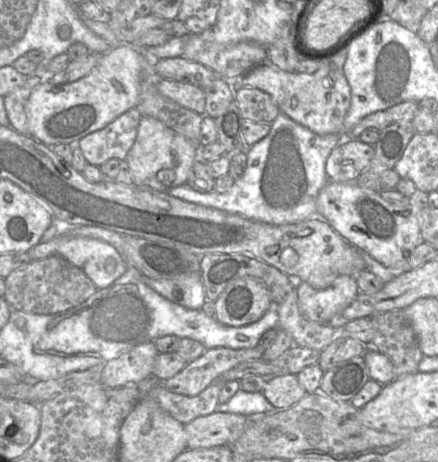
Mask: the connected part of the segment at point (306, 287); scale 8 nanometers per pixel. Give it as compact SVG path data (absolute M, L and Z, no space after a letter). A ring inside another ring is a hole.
M352 275L339 276L325 289L315 289L306 282L295 281L295 283L301 314L317 323L329 323L358 295L357 282Z

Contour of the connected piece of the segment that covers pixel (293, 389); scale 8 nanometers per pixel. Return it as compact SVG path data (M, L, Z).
M295 374L269 376L262 393L278 410L294 406L307 394Z

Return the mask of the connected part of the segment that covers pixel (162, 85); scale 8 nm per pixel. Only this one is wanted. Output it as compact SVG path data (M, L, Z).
M165 78L158 79L156 87L162 96L202 116L206 115L204 89L187 82Z

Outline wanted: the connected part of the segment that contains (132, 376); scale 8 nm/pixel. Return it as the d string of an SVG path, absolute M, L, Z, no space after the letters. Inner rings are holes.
M144 342L104 363L100 382L103 387L123 387L153 374L159 352L154 342Z

